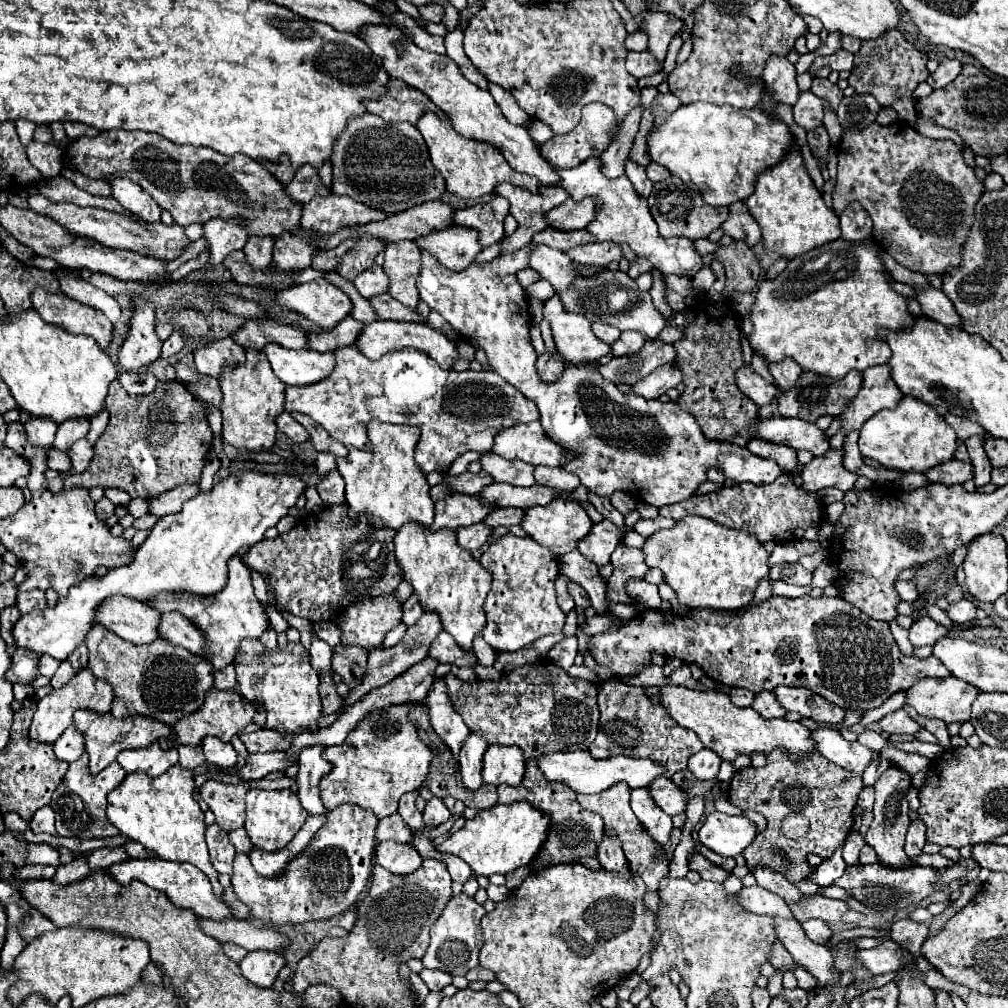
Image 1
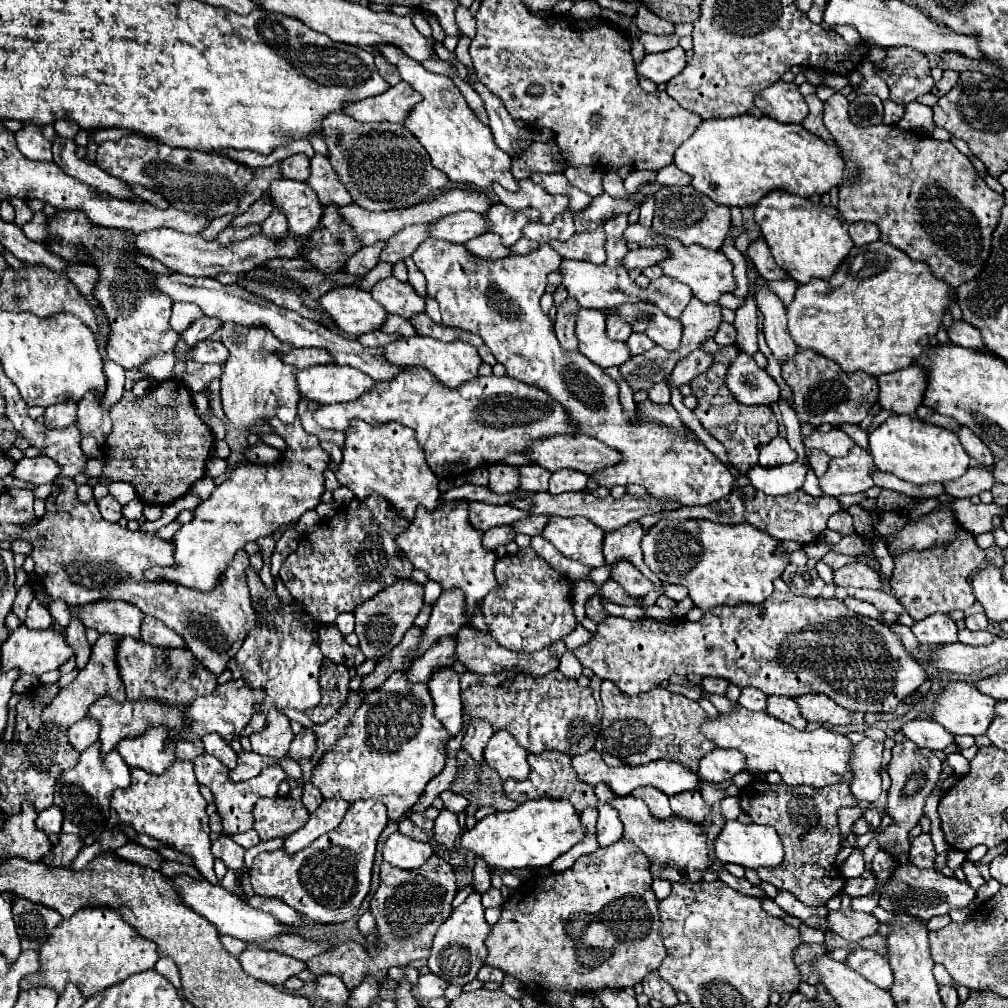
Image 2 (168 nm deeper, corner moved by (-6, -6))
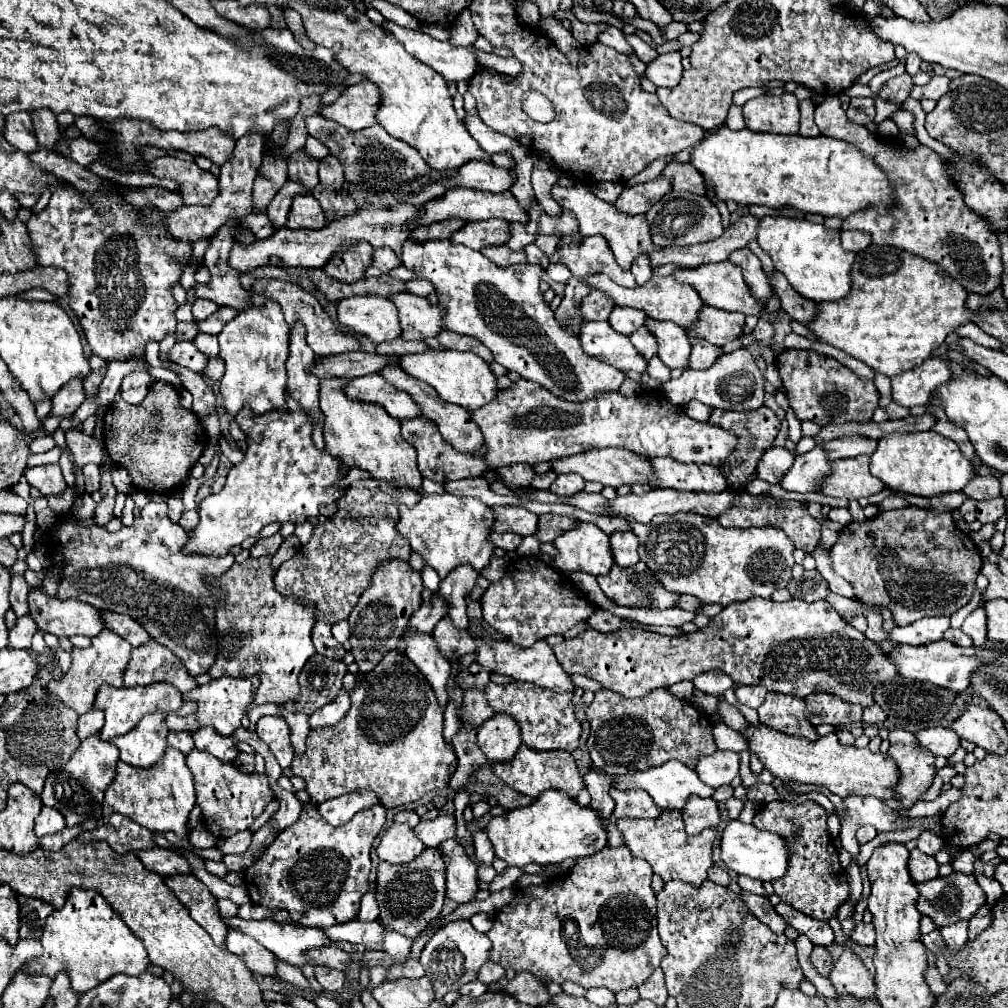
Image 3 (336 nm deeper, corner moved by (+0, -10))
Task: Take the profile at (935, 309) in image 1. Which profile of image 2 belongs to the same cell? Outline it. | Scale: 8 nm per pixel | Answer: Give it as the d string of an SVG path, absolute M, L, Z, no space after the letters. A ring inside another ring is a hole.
M954 321L952 327L948 329L948 337L952 343L960 345L960 347L972 347L972 349L982 349L982 341L980 341L980 331L964 321Z

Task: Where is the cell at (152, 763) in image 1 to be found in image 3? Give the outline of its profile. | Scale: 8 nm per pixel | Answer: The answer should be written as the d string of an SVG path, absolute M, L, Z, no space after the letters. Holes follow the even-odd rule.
M150 713L126 735L114 737L112 745L120 749L120 759L136 767L150 767L162 759L166 749L166 715Z

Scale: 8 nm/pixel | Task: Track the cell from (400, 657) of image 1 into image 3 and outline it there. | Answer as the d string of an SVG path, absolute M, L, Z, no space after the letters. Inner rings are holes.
M458 565L454 567L448 577L444 577L444 581L440 583L440 595L444 599L450 599L450 619L458 629L466 629L468 627L468 617L466 617L466 593L472 591L472 587L476 585L476 579L480 577L478 571L474 571L472 565Z

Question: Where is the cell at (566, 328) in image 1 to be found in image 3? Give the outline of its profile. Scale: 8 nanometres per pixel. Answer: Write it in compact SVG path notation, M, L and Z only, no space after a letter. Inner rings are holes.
M590 321L580 329L580 341L590 357L598 357L620 371L644 373L648 361L636 351L630 339L616 333L608 321Z

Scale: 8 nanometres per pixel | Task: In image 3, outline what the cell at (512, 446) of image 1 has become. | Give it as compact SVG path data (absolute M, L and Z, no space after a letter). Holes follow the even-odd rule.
M592 449L590 453L578 453L574 457L562 457L552 461L552 471L556 473L576 473L584 481L598 481L602 485L610 487L622 487L622 485L650 485L652 489L658 487L658 481L652 473L652 465L648 459L638 457L636 453L630 453L626 449Z

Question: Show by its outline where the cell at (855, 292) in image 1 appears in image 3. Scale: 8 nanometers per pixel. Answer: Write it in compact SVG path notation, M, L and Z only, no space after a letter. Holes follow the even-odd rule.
M870 245L852 265L852 291L840 301L818 303L818 319L808 329L818 341L846 351L876 373L894 377L914 369L944 343L948 333L974 317L966 309L968 291L940 271L942 267L904 249Z

